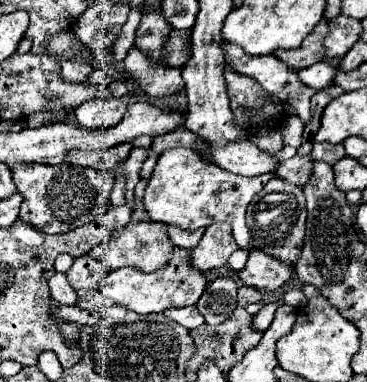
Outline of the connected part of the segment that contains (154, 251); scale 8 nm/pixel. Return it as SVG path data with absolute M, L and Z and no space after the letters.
M140 180L134 188L134 210L132 210L132 220L124 226L124 228L118 228L110 234L110 240L108 244L104 246L104 242L96 244L94 248L90 248L86 254L92 256L92 258L98 258L98 260L104 260L108 264L110 270L118 270L118 268L124 268L124 266L132 266L132 268L140 268L142 272L154 272L156 268L162 268L166 266L174 252L176 252L176 246L172 244L172 240L168 238L168 230L164 224L156 224L152 220L148 220L148 214L144 212L144 206L142 206L142 196L144 196L144 188L146 188L146 180Z

